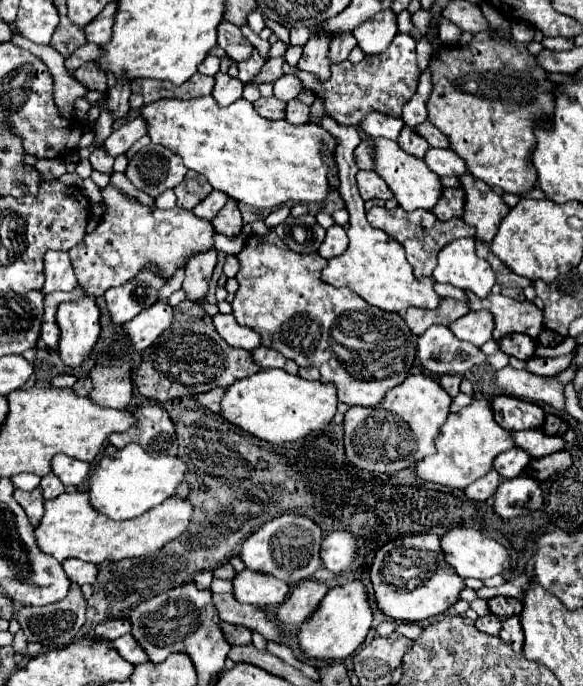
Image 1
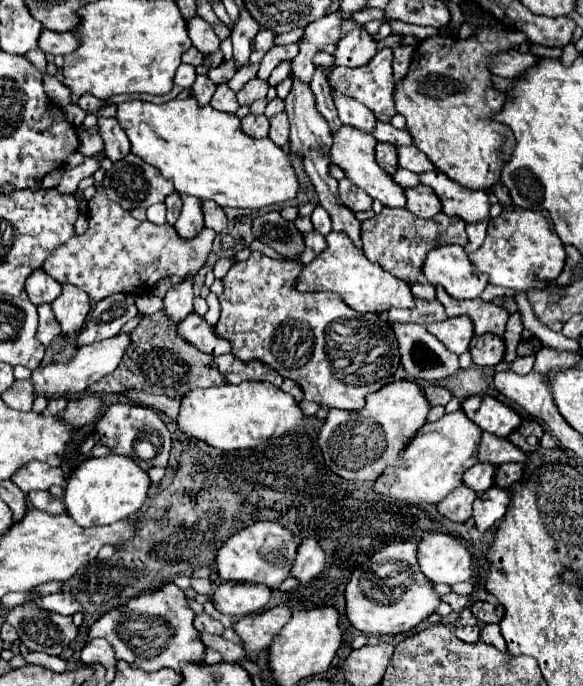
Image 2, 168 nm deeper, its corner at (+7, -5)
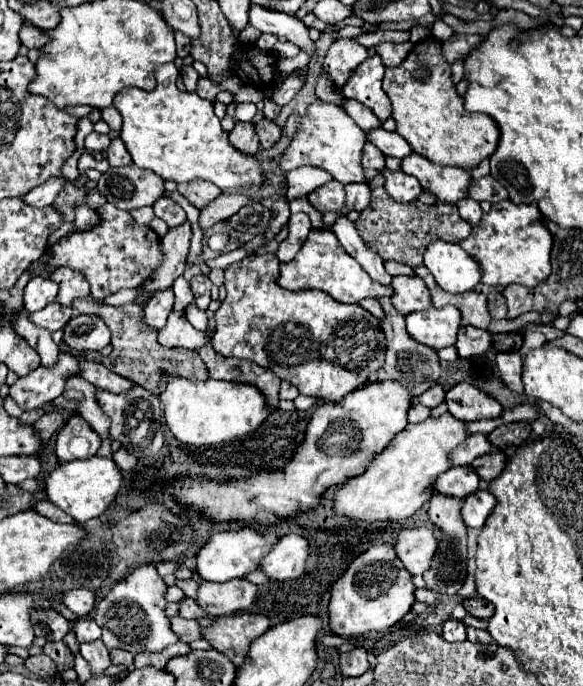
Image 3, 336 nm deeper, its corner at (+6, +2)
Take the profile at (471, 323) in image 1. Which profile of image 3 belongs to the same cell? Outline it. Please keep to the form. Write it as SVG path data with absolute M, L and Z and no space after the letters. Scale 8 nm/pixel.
M445 305L443 309L423 309L405 315L407 333L423 345L433 349L455 345L457 331L461 327L461 313L453 305Z

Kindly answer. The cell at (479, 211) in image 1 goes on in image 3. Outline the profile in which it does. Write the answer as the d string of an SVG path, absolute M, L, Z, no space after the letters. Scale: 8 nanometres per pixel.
M417 153L401 159L401 171L419 179L421 187L437 195L441 201L457 203L465 197L471 183L471 175L459 167L439 167Z

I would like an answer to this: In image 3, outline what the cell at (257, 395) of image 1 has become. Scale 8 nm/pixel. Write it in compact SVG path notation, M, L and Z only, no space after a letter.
M171 379L167 389L159 395L159 401L163 403L163 417L169 431L177 441L187 445L215 445L231 441L239 435L255 431L269 415L265 397L249 383L227 383L215 379Z

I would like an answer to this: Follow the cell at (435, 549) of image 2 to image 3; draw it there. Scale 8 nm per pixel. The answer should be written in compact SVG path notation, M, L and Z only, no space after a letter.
M427 527L399 529L395 539L395 553L411 575L423 575L423 571L429 569L435 551L437 539L433 537L431 529Z

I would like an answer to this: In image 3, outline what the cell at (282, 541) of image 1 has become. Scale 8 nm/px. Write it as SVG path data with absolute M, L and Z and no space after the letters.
M239 529L239 531L223 531L215 533L195 555L195 571L203 581L231 581L237 577L245 577L247 573L259 569L261 559L271 551L277 543L277 537L271 533L259 533L255 529Z

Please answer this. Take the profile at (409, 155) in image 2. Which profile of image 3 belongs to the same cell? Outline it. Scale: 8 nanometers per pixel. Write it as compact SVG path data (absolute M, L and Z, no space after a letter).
M381 127L377 129L371 129L371 131L365 131L365 137L369 143L373 143L383 155L389 155L389 157L397 157L397 159L403 159L411 153L411 147L407 145L407 141L403 137L399 137L395 131L385 131Z

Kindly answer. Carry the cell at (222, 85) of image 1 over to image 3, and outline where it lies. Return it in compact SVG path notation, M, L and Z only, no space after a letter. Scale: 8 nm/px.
M185 65L185 67L181 67L181 79L183 79L187 91L195 91L195 87L197 87L197 79L199 79L199 73L197 73L191 65Z

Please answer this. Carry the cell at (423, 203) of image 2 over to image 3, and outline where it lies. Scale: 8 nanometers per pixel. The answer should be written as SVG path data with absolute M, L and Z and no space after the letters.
M383 169L381 173L385 177L385 189L387 193L397 201L397 203L411 203L421 191L423 187L419 185L419 181L415 181L415 177L403 173L403 171L391 171L391 169Z

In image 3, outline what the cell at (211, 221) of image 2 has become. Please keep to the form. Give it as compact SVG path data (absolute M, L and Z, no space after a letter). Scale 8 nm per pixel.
M189 181L189 183L179 183L177 191L189 201L193 203L197 209L203 209L209 201L213 201L217 195L221 195L219 189L215 189L215 185L205 183L205 181Z

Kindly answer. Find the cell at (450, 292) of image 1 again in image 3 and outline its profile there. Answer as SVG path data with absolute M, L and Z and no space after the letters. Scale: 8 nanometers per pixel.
M385 261L385 269L389 275L413 275L413 269L409 265L397 263L397 261Z

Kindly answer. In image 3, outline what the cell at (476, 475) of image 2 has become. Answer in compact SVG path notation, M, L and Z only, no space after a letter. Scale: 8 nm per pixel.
M469 465L451 467L447 469L447 473L441 473L435 481L435 495L449 495L449 497L465 499L477 489L479 489L479 477Z

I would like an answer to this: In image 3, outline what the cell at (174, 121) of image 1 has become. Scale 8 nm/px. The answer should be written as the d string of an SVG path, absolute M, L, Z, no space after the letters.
M175 63L155 69L155 75L157 87L153 91L131 87L115 95L113 101L123 117L119 137L133 157L133 163L175 183L203 179L215 183L221 191L231 187L261 185L265 177L257 159L243 155L229 145L227 133L221 129L221 123L213 113L213 103L197 97L195 93L179 91L176 86L179 71Z

